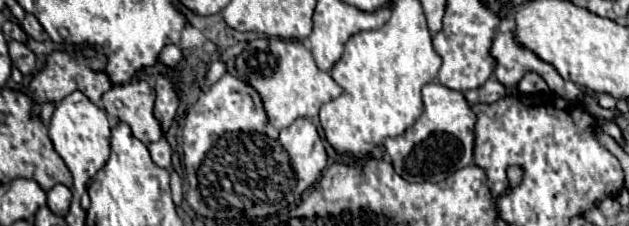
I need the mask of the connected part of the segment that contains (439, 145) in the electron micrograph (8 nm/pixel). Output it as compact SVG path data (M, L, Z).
M428 83L422 89L422 101L424 111L416 119L416 123L408 127L402 135L384 141L394 171L410 183L442 181L442 177L446 179L454 171L472 163L476 115L466 103L464 95L440 83Z

